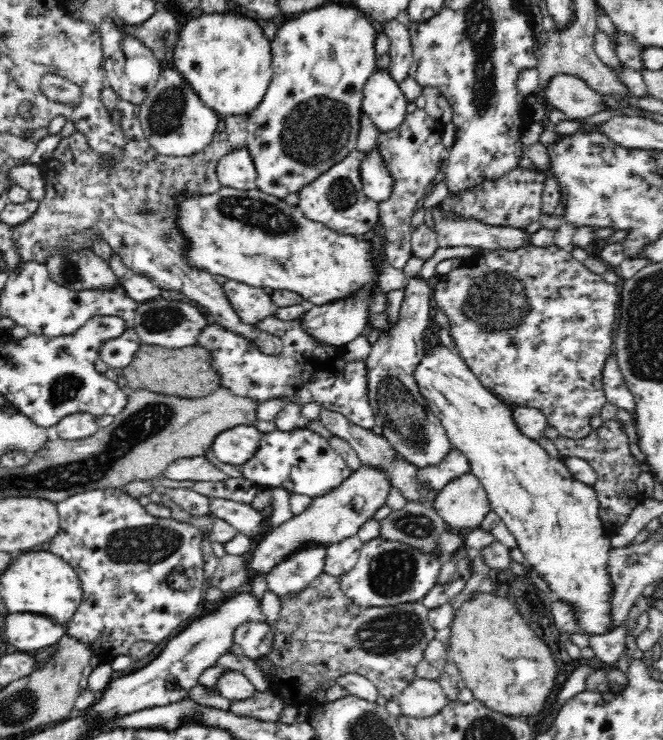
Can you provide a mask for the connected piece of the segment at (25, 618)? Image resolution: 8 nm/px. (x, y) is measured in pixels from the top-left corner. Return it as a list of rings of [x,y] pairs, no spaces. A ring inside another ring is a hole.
[[[30,612],[8,613],[5,633],[10,649],[33,654],[40,648],[56,644],[64,635],[64,627],[53,618]]]

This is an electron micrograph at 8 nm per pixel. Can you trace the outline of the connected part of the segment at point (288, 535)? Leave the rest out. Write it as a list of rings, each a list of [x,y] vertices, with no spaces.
[[[360,465],[351,475],[334,487],[328,494],[312,499],[311,504],[299,515],[276,528],[269,528],[265,534],[255,542],[250,552],[247,567],[251,572],[251,579],[259,575],[266,576],[275,568],[276,564],[284,562],[288,556],[296,554],[304,546],[323,546],[342,542],[346,538],[356,536],[360,526],[372,519],[372,516],[386,506],[386,498],[392,490],[392,481],[384,469],[372,465]]]

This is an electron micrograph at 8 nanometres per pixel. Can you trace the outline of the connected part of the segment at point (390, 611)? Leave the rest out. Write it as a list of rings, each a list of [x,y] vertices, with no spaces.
[[[322,572],[314,581],[310,582],[302,592],[298,592],[298,594],[294,594],[294,596],[288,596],[288,598],[280,598],[280,617],[276,624],[270,625],[274,638],[271,644],[271,649],[266,655],[267,658],[272,659],[272,663],[274,663],[275,666],[274,672],[268,672],[268,674],[266,674],[271,681],[271,688],[269,691],[264,692],[256,690],[256,692],[252,694],[252,698],[248,700],[232,700],[229,707],[232,713],[238,716],[248,716],[266,722],[276,722],[280,720],[281,712],[287,706],[298,706],[299,704],[306,703],[306,700],[313,702],[313,696],[311,696],[311,694],[316,689],[328,690],[328,688],[335,684],[335,678],[348,673],[356,673],[366,677],[370,682],[373,682],[377,686],[379,695],[383,696],[388,701],[396,700],[397,696],[406,688],[406,686],[415,679],[416,664],[422,660],[426,646],[428,646],[428,643],[431,640],[434,640],[434,636],[436,636],[436,631],[434,631],[434,627],[430,625],[430,621],[428,620],[429,610],[424,606],[422,600],[418,600],[418,602],[406,602],[406,604],[398,604],[398,606],[372,606],[372,608],[362,608],[361,606],[354,604],[351,599],[344,594],[344,591],[339,585],[339,581],[340,578],[334,577],[326,572]]]

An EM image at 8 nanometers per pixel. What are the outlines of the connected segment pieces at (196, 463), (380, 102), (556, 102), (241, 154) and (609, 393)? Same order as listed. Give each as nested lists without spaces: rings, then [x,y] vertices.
[[[204,454],[202,456],[179,458],[170,463],[163,476],[170,480],[194,480],[194,482],[220,482],[226,480],[226,475],[220,468],[208,461]]]
[[[376,69],[363,90],[362,112],[366,113],[380,132],[398,128],[407,115],[408,101],[400,86],[386,69]]]
[[[557,74],[551,76],[545,85],[547,102],[564,112],[567,120],[582,120],[606,108],[602,94],[590,88],[581,78]]]
[[[240,147],[222,155],[217,164],[217,176],[222,186],[238,190],[256,189],[256,165],[248,147]]]
[[[614,354],[607,359],[602,382],[604,383],[606,399],[616,405],[616,407],[628,410],[631,414],[633,424],[636,426],[636,407],[634,407],[636,406],[636,401],[634,401],[634,395],[630,393],[628,385],[625,384]]]

